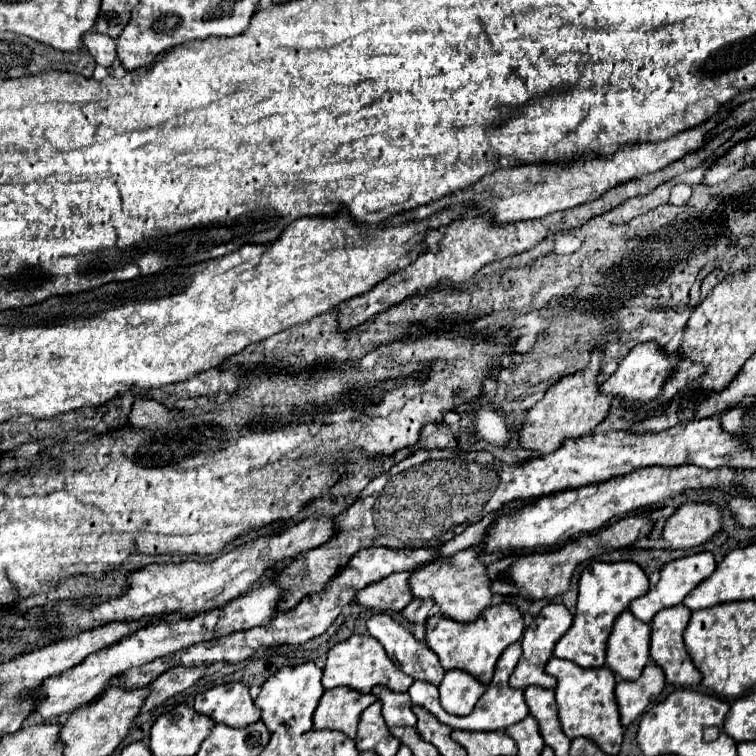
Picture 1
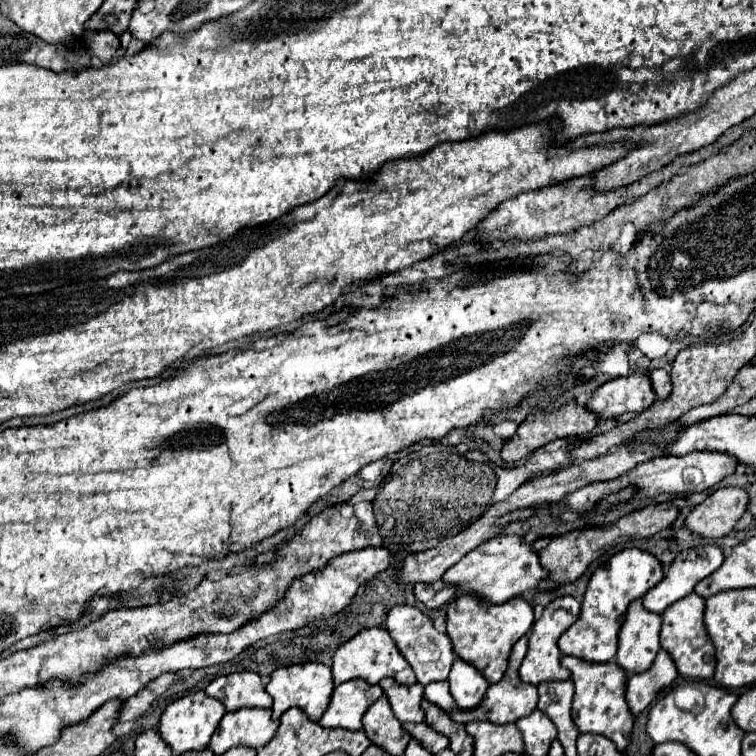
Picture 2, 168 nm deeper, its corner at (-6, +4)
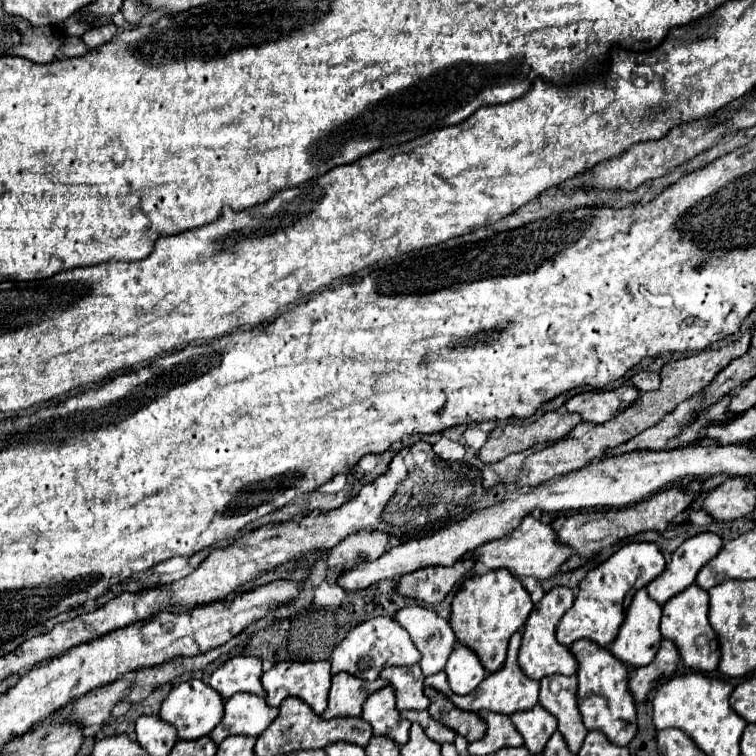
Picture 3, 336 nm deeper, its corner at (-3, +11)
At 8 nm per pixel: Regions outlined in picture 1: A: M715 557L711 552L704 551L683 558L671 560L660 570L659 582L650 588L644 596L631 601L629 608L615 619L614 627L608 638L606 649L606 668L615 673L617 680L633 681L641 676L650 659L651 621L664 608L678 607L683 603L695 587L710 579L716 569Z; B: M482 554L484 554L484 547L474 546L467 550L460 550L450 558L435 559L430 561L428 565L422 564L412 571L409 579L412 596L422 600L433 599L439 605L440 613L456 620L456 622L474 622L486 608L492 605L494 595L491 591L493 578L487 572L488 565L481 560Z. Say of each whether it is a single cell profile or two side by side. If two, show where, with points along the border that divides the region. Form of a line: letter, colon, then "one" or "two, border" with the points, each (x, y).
A: two, border (627, 609), (637, 618), (649, 623)
B: one

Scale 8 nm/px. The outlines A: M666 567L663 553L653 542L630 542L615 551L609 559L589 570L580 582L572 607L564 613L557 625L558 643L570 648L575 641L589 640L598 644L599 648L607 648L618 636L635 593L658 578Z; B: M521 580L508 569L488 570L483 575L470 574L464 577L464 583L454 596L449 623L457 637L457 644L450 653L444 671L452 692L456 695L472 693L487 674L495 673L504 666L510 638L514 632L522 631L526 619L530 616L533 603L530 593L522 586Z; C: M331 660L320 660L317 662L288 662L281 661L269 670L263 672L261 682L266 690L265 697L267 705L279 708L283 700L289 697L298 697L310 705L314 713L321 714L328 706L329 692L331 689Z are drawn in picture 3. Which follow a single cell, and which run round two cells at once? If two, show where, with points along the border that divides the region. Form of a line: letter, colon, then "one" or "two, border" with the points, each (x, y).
A: one
B: two, border (457, 642), (465, 644), (477, 656), (487, 673)
C: one

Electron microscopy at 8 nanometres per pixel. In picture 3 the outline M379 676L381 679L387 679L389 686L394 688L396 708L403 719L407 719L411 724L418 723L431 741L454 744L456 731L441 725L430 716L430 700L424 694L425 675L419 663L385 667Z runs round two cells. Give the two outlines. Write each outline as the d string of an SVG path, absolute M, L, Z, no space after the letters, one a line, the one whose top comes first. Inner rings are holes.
M419 663L385 667L379 676L381 679L387 679L389 686L394 688L398 712L428 710L430 700L424 694L425 675Z
M405 710L401 711L401 716L403 719L410 721L411 724L418 723L431 741L436 741L438 744L454 744L457 735L456 731L453 731L450 727L446 727L446 725L441 725L439 721L435 721L430 716L428 710Z

